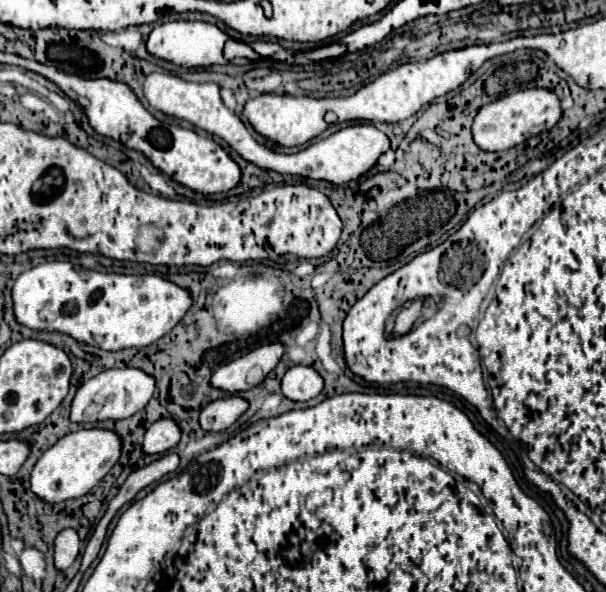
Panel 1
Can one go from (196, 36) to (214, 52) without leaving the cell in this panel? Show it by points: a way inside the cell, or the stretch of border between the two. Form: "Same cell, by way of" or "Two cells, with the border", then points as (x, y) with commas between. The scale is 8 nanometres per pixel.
Same cell, by way of (206, 42)

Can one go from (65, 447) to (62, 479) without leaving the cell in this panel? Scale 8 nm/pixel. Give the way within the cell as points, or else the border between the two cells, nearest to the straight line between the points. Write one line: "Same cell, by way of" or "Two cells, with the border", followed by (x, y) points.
Same cell, by way of (58, 464)

